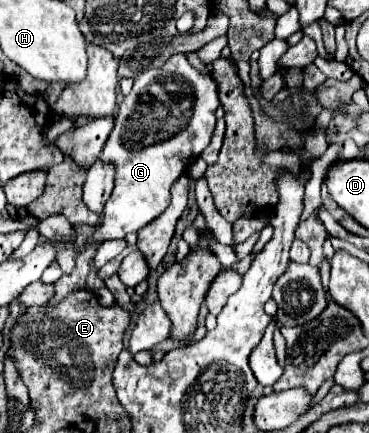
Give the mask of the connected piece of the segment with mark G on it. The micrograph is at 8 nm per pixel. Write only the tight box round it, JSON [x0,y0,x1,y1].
[89,54,217,242]

